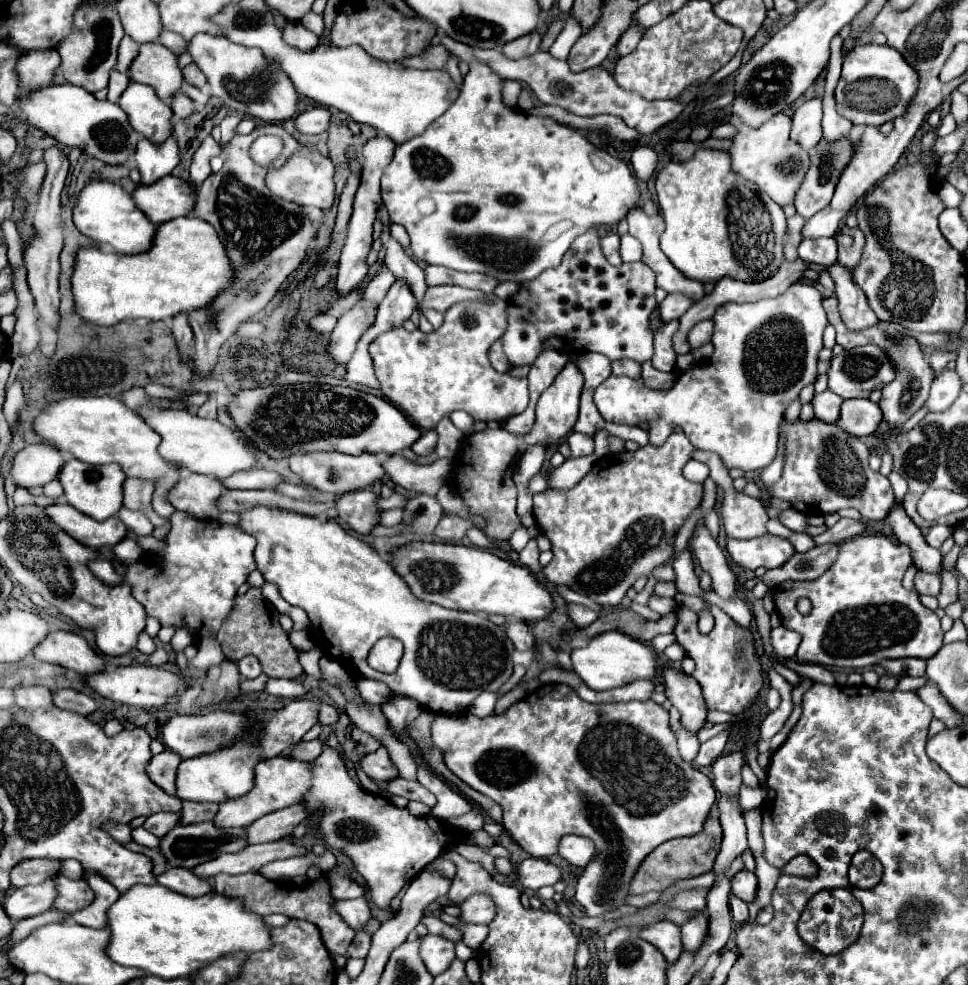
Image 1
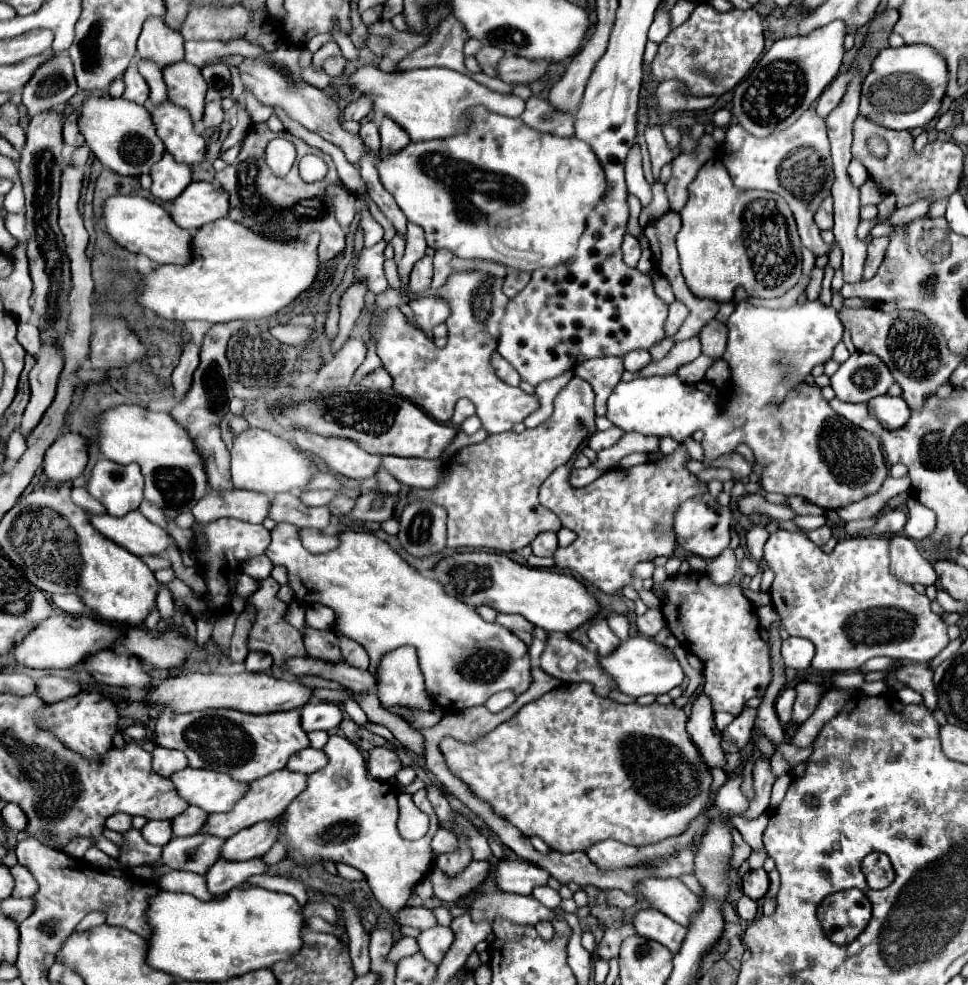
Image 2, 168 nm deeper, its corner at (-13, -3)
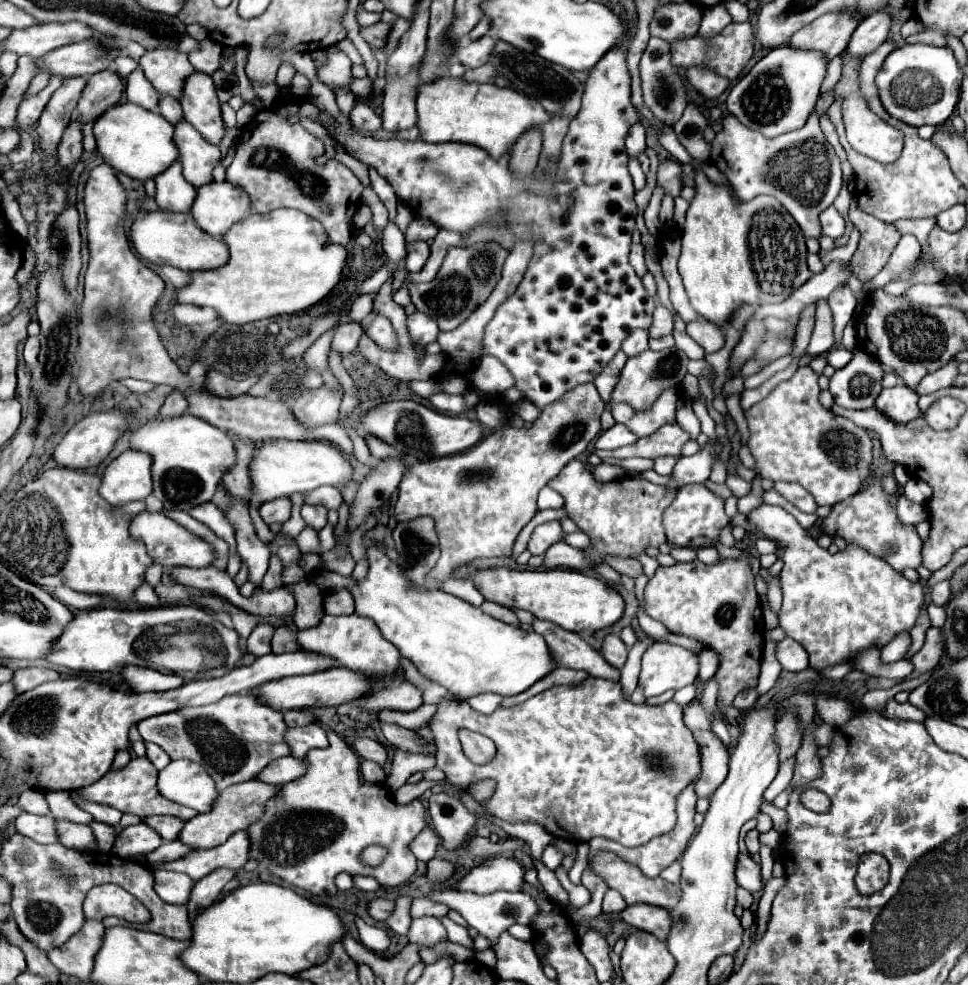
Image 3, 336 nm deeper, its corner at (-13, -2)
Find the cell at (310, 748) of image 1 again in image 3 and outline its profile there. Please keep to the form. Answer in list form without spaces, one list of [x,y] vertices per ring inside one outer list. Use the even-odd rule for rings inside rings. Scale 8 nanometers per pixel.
[[[285,756],[285,758],[273,760],[271,764],[267,764],[255,776],[255,780],[265,782],[265,784],[287,784],[287,782],[291,782],[303,774],[305,774],[305,762],[297,760],[293,756]]]

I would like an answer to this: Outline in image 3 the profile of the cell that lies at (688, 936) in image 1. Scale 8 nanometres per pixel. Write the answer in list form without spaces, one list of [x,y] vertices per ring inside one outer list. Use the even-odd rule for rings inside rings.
[[[599,850],[599,852],[589,860],[589,866],[591,866],[591,870],[593,870],[597,876],[601,876],[601,878],[607,882],[609,888],[617,890],[617,892],[623,896],[623,900],[625,900],[627,904],[639,904],[639,902],[643,902],[643,904],[653,904],[653,906],[661,906],[661,908],[667,908],[667,910],[669,910],[669,908],[673,908],[673,904],[677,902],[677,896],[681,894],[675,884],[669,884],[669,882],[665,882],[665,880],[659,878],[659,876],[657,876],[657,878],[649,878],[649,876],[645,876],[637,866],[625,862],[623,858],[619,858],[619,856],[613,854],[613,852],[607,852],[607,850]]]

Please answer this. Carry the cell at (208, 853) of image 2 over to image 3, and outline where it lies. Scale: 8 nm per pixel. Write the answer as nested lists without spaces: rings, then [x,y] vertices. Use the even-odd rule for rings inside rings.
[[[171,840],[171,842],[163,842],[157,850],[149,852],[145,856],[147,864],[161,864],[161,862],[171,862],[177,860],[181,856],[185,856],[189,852],[189,848],[185,844],[181,844],[179,840]]]

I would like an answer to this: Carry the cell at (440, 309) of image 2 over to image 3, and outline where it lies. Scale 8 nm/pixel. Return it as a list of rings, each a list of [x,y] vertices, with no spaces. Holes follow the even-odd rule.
[[[415,312],[407,318],[407,330],[409,330],[411,342],[417,348],[423,348],[423,346],[435,342],[437,334],[439,334],[437,322],[431,316],[425,316],[423,312]]]

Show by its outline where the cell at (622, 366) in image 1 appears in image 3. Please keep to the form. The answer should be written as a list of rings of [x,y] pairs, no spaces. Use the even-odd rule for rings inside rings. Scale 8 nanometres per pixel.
[[[637,328],[637,330],[633,330],[627,338],[625,338],[625,342],[623,342],[623,352],[627,354],[627,356],[637,356],[639,352],[643,352],[643,350],[647,350],[649,346],[647,346],[647,332],[645,330],[641,330],[641,328]]]

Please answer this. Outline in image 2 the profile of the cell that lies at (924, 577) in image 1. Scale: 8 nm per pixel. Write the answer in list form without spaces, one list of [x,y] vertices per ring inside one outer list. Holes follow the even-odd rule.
[[[909,537],[891,539],[891,573],[909,585],[921,583],[929,587],[937,583],[937,573],[931,561],[919,553],[915,541]]]

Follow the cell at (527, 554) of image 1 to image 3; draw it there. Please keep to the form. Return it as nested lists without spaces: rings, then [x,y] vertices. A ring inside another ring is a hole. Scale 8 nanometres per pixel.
[[[557,520],[545,522],[545,524],[537,526],[535,532],[531,534],[527,550],[531,554],[545,554],[549,546],[553,546],[553,544],[557,544],[561,540],[563,540],[563,528],[561,528],[561,524]]]

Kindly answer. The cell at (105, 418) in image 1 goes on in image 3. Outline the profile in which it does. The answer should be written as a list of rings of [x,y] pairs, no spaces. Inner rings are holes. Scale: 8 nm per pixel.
[[[195,416],[151,420],[131,436],[131,448],[149,452],[153,458],[153,494],[165,508],[189,510],[209,502],[225,472],[235,464],[235,444],[227,432]]]

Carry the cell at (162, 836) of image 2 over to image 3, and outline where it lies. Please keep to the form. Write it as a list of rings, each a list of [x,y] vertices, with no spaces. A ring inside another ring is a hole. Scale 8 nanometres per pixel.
[[[145,824],[125,826],[117,834],[117,840],[113,844],[113,854],[119,858],[137,858],[153,852],[155,848],[161,846],[161,842],[163,840],[157,836],[157,832],[153,832]]]

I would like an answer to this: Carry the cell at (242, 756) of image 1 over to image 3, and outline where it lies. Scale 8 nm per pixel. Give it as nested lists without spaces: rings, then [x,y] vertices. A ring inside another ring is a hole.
[[[185,758],[169,762],[159,770],[157,790],[167,800],[189,806],[197,812],[209,812],[217,798],[213,778],[201,768],[201,764]]]

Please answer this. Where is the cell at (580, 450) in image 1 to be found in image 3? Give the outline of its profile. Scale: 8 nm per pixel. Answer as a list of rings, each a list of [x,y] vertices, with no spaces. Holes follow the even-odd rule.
[[[615,424],[613,428],[605,430],[599,434],[597,442],[595,442],[595,448],[601,448],[601,450],[615,450],[615,448],[621,448],[621,446],[627,446],[627,444],[633,444],[637,440],[637,436],[623,424]]]

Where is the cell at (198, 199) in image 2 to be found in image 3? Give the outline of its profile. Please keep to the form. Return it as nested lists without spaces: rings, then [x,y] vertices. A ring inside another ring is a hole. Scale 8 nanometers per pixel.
[[[213,182],[197,190],[191,214],[201,230],[211,236],[223,236],[233,224],[251,214],[251,200],[241,186]]]

